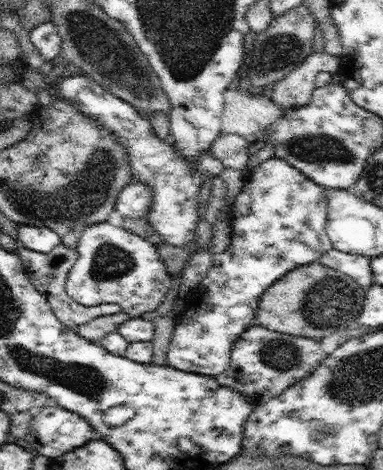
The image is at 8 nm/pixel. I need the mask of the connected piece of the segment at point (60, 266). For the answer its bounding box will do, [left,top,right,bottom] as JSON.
[17,242,122,328]

